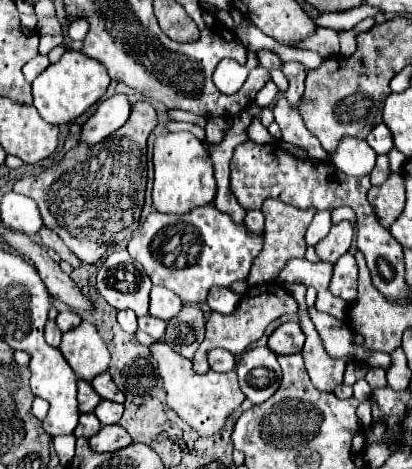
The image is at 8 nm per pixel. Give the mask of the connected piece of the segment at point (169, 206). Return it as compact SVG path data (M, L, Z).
M166 133L154 143L154 209L160 213L184 215L194 207L210 205L216 195L214 169L204 143L192 133Z

